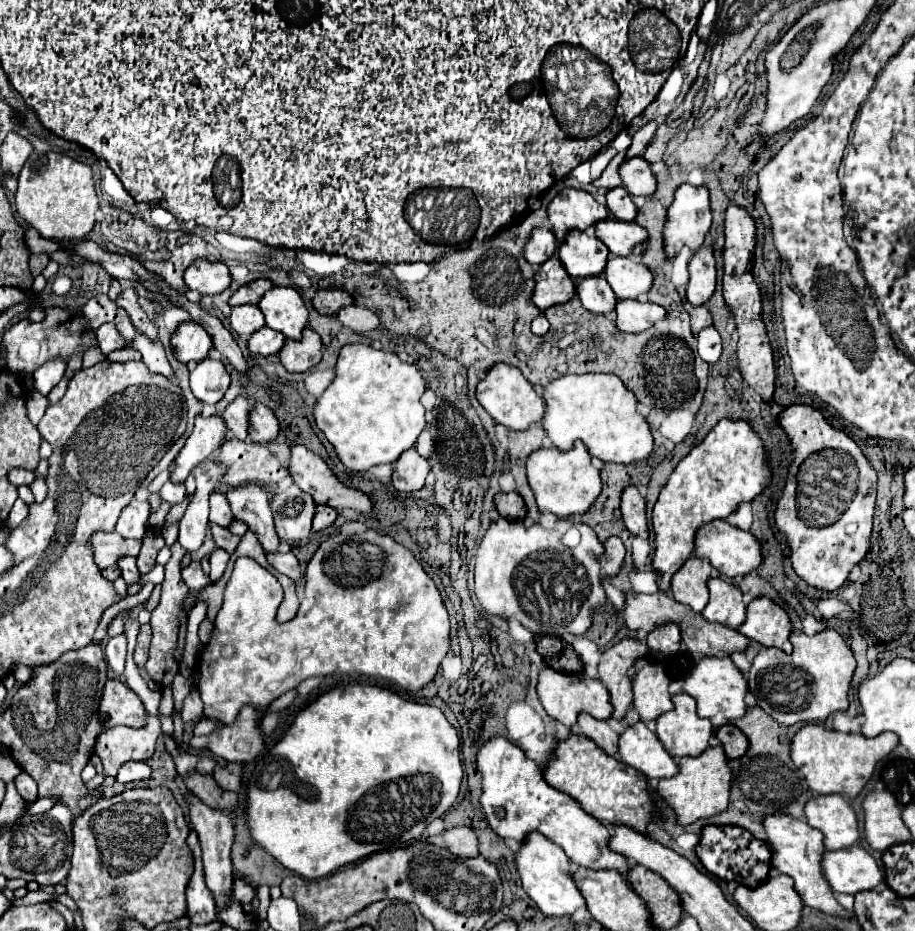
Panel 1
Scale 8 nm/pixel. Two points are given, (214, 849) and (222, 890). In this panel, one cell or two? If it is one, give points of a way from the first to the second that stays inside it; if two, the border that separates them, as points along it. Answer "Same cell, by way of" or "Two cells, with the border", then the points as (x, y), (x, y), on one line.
Same cell, by way of (214, 870)

